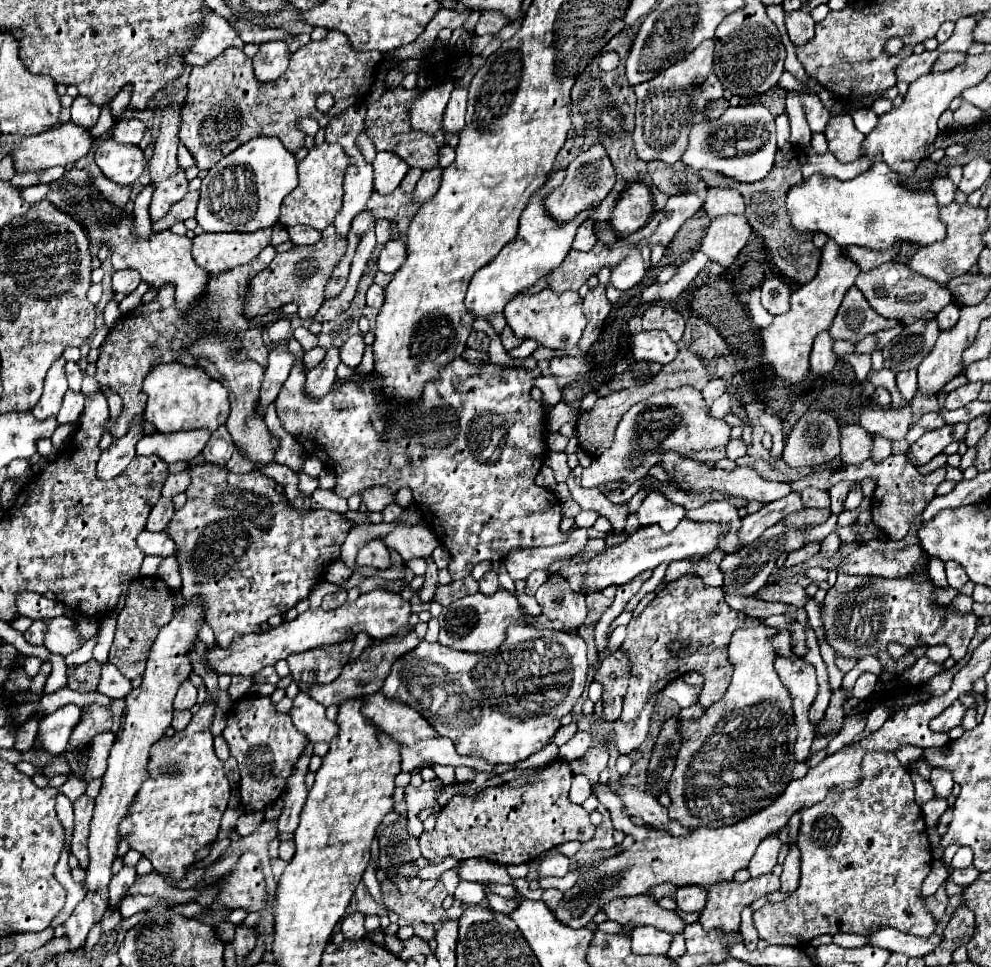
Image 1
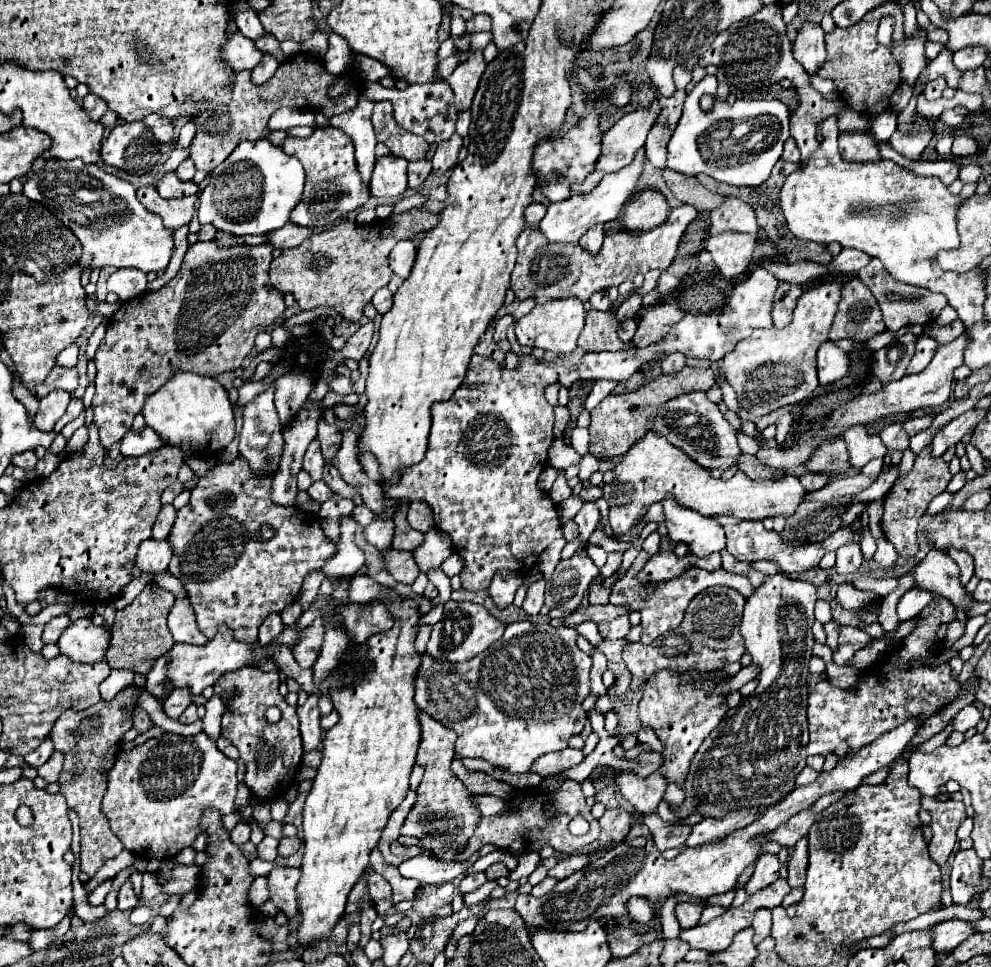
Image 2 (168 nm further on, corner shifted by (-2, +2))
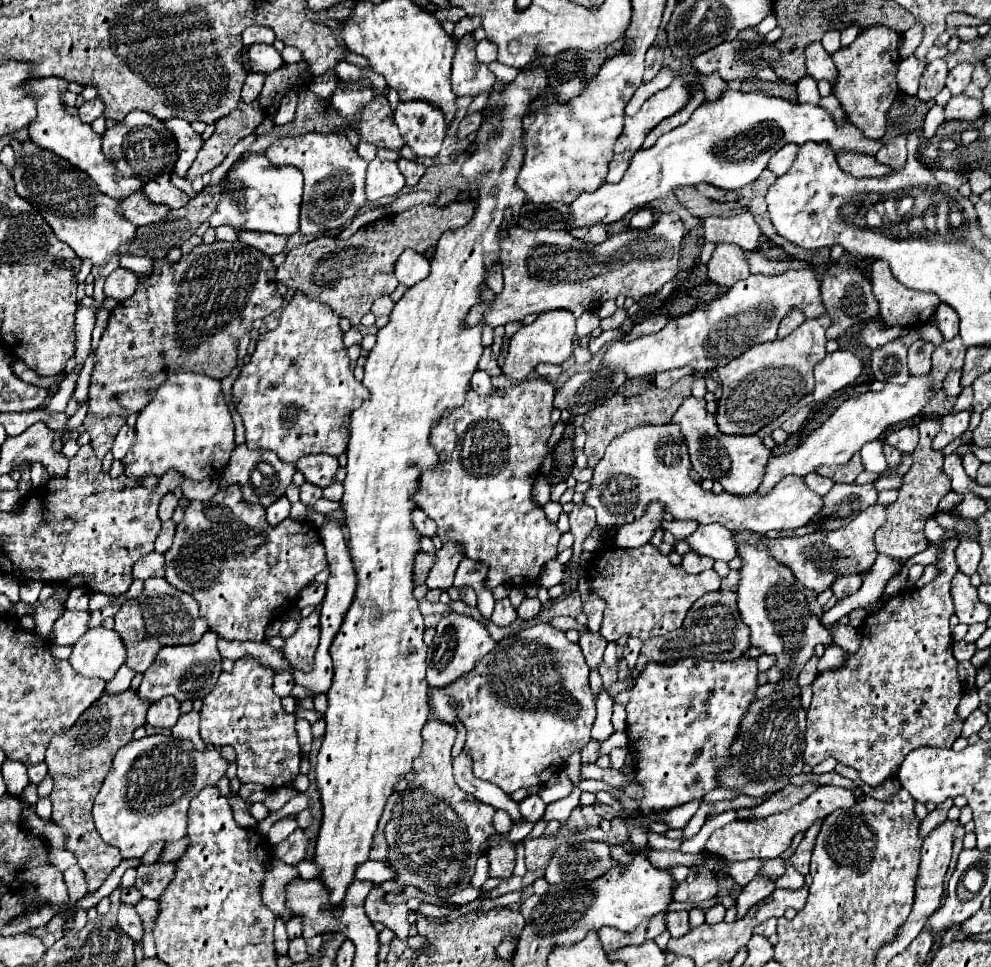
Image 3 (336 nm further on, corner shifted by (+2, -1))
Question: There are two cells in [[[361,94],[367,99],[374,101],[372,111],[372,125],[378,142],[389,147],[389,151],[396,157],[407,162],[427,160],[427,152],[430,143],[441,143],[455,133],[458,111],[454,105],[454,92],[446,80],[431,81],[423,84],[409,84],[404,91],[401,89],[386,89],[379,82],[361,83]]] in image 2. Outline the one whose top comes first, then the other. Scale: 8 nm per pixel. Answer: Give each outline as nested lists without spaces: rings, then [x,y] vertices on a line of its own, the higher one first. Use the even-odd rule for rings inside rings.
[[[446,80],[431,81],[423,84],[409,84],[404,91],[386,89],[379,82],[361,83],[361,94],[371,101],[391,101],[393,117],[399,127],[409,133],[420,135],[430,143],[441,143],[455,133],[458,111],[454,105],[454,92]]]
[[[391,101],[374,102],[372,125],[377,141],[389,147],[392,155],[407,162],[427,160],[429,142],[397,125]]]

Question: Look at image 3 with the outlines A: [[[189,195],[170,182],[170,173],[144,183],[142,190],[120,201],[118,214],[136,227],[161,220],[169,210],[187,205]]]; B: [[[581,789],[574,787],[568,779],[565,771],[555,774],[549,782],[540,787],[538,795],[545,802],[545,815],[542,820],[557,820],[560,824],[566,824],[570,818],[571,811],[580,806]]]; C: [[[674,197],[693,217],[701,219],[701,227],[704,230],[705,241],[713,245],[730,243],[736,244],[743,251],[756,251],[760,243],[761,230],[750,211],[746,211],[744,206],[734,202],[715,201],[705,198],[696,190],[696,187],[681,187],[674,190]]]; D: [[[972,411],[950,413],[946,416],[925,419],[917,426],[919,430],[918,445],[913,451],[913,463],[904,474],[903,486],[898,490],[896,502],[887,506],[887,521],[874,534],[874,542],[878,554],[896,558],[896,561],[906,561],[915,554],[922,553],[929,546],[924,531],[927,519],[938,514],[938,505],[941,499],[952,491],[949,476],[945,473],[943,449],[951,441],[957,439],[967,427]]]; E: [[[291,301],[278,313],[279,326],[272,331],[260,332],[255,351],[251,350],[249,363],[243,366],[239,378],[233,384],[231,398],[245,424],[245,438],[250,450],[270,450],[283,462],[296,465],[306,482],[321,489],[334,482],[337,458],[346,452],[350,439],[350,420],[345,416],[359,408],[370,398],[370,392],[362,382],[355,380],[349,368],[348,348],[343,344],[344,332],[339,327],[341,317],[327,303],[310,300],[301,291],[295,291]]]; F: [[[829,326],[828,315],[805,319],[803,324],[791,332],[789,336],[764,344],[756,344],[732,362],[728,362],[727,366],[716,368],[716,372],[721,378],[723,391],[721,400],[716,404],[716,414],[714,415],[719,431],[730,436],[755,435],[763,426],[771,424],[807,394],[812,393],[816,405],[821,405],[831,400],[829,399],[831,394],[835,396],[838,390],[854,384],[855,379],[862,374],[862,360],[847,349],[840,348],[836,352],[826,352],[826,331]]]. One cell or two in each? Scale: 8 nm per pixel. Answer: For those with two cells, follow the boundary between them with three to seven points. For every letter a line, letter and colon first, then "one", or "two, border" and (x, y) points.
A: two, border (142, 190), (141, 192), (150, 201), (162, 203), (169, 209)
B: two, border (574, 787), (566, 796), (546, 804)
C: two, border (745, 211), (732, 216), (710, 215), (702, 220)
D: two, border (940, 418), (940, 428), (932, 438), (931, 446), (935, 450), (941, 451)
E: two, border (336, 458), (326, 453), (308, 453), (296, 464)
F: two, border (828, 353), (814, 366), (813, 377), (815, 385), (812, 393)

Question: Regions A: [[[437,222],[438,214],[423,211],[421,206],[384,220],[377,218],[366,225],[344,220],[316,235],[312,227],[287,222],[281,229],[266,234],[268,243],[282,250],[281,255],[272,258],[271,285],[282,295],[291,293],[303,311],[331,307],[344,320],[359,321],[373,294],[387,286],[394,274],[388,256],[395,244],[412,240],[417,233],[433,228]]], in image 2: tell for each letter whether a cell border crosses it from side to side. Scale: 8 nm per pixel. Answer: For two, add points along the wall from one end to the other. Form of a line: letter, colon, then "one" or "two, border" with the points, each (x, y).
A: two, border (314, 234), (298, 245), (282, 250)

